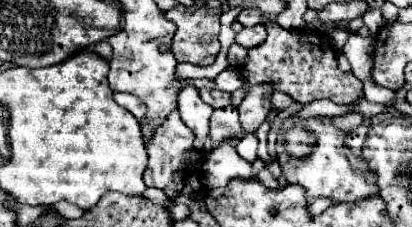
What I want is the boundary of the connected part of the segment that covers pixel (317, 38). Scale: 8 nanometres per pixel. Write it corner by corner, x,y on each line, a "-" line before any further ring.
264,22
266,30
268,30
268,36
266,40
248,50
248,58
246,58
246,64
240,68
240,74
244,76
244,80
252,86
252,84
260,84
260,82
274,82
274,90
280,90
280,92
286,92
288,96
292,96
296,102
302,102
302,104
308,104
312,100
318,100
318,98
328,98
336,104
350,104
354,102
356,98
362,96
362,82
352,74
352,72
342,72
338,68
338,62
336,62
336,52
330,44
330,36
324,34
324,32
318,32
318,30
286,30
282,26
278,26
276,22

